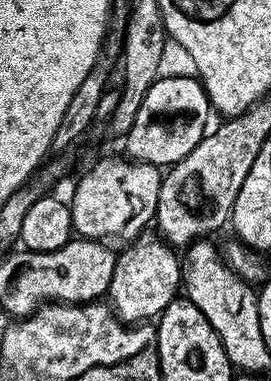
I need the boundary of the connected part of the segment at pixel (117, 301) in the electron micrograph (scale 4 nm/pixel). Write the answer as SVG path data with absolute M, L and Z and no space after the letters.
M145 231L116 256L114 278L107 298L113 313L125 324L141 324L160 316L177 298L182 287L183 268L177 253L157 232Z

